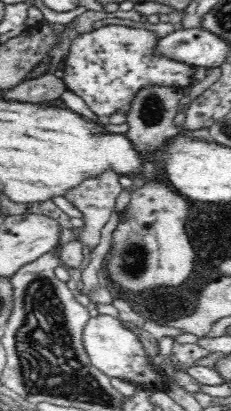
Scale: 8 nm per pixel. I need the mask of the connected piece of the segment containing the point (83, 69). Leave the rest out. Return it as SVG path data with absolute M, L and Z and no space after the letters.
M106 25L78 35L69 48L64 69L60 73L70 91L79 95L98 117L115 113L128 115L135 95L148 85L166 85L186 89L192 85L194 64L158 56L154 52L160 37L154 32L124 25Z

